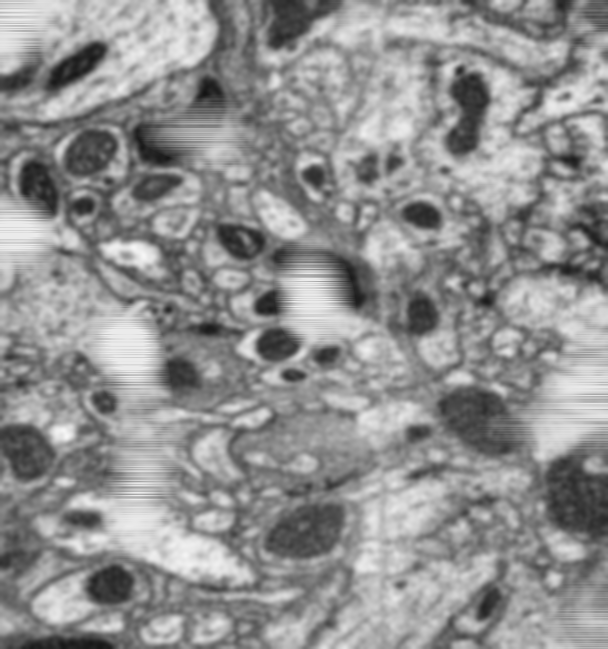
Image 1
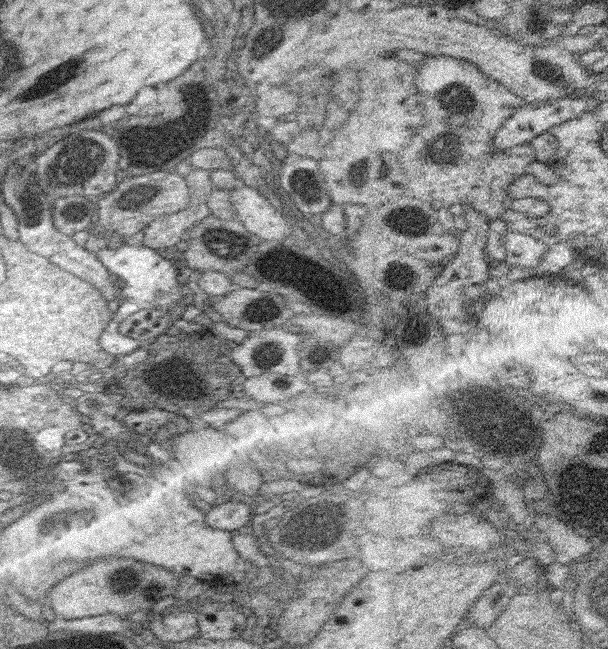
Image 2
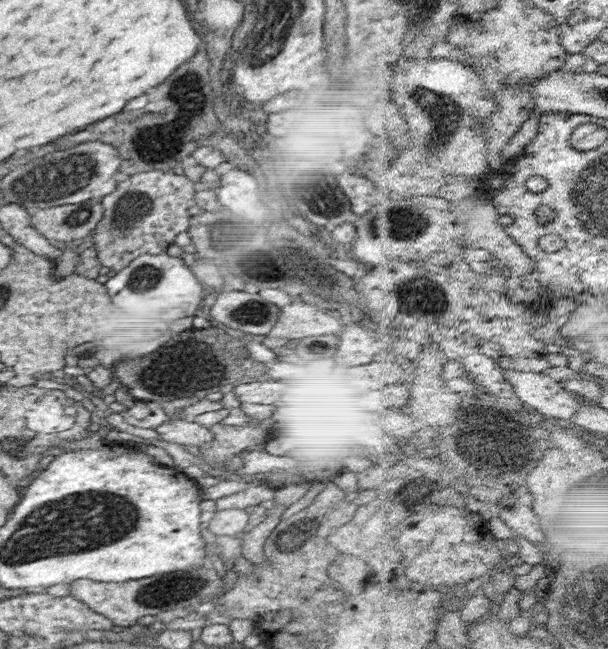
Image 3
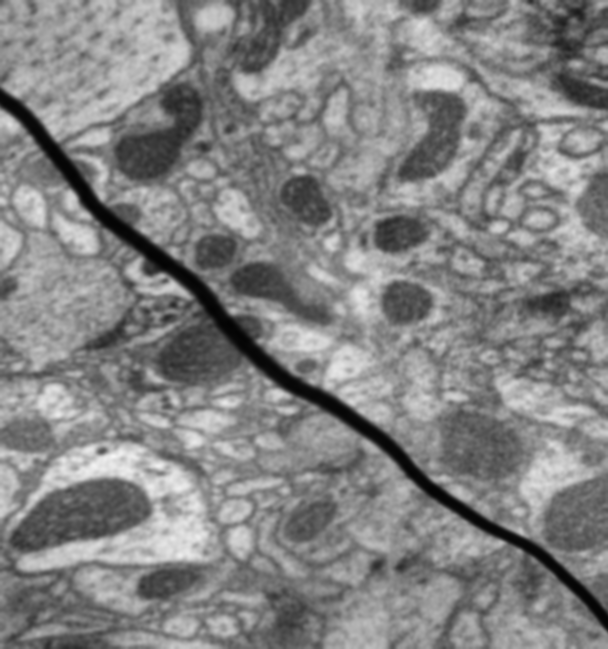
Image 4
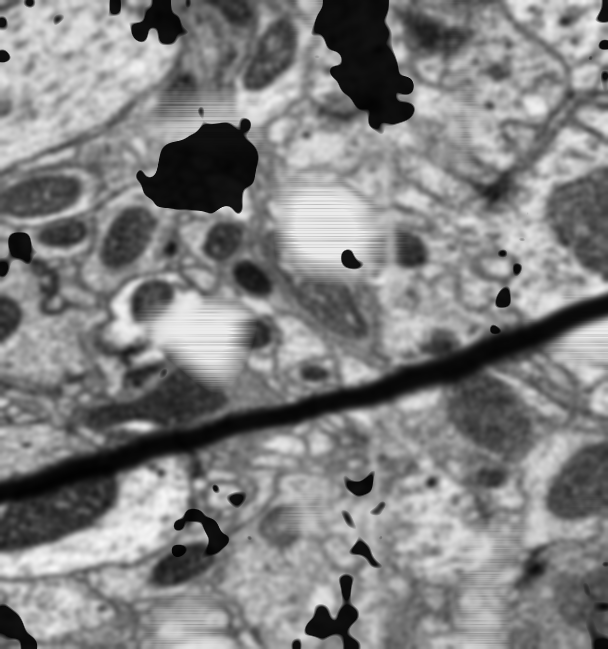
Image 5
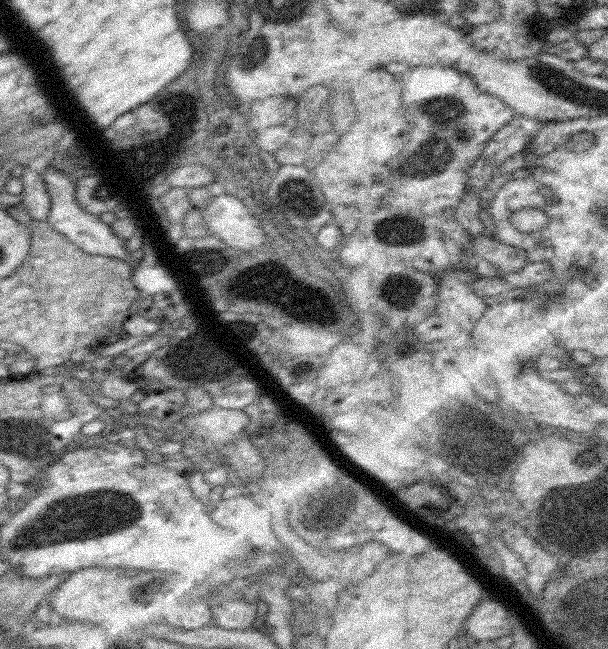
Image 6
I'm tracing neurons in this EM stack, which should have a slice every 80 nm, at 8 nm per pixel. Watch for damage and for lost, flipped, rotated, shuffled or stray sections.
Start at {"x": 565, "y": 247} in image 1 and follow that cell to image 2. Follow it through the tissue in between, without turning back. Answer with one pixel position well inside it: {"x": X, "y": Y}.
{"x": 523, "y": 250}

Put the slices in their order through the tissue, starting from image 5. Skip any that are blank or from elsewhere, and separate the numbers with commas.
5, 3, 4, 6, 2, 1

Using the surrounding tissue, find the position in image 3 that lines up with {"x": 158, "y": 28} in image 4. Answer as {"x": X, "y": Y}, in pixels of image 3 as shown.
{"x": 167, "y": 18}

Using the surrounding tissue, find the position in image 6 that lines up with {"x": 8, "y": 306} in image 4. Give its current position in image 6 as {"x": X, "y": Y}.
{"x": 9, "y": 306}

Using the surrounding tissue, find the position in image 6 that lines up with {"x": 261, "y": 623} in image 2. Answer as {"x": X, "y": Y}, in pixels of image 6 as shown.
{"x": 272, "y": 610}

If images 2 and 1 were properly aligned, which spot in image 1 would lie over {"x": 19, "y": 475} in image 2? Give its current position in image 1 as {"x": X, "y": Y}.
{"x": 29, "y": 470}

